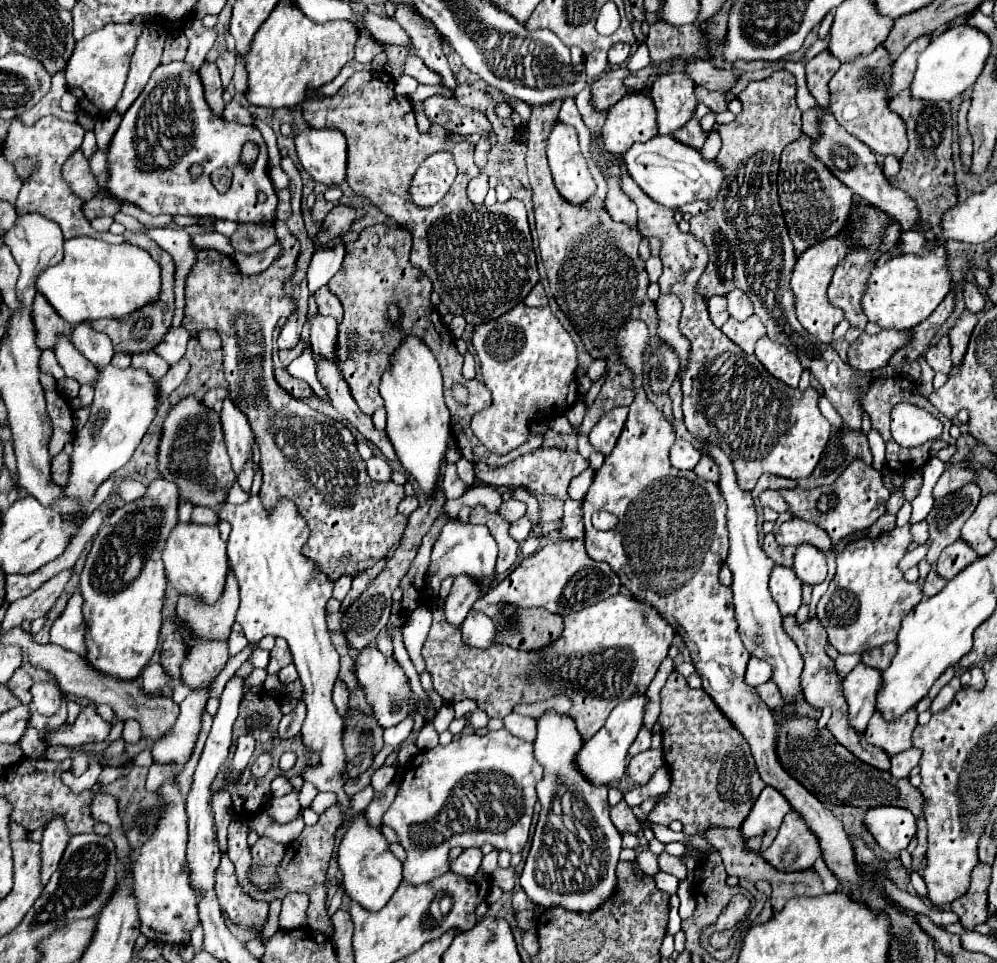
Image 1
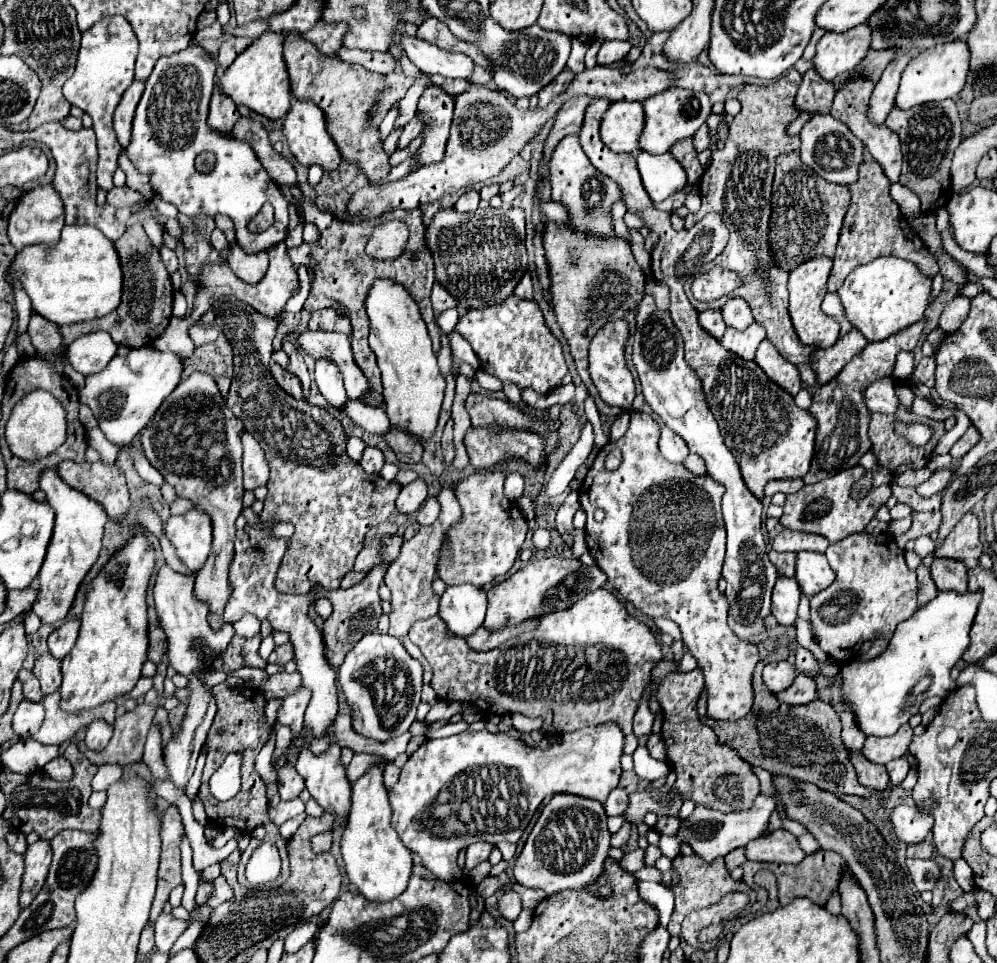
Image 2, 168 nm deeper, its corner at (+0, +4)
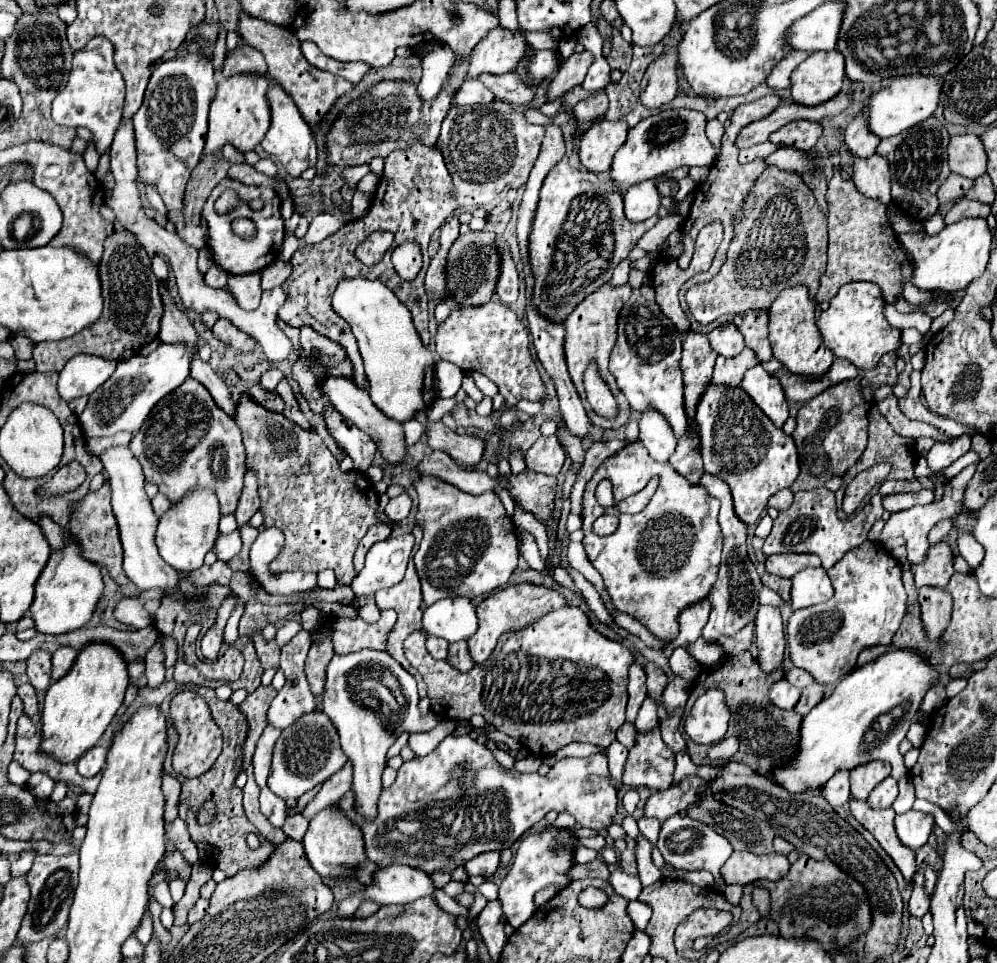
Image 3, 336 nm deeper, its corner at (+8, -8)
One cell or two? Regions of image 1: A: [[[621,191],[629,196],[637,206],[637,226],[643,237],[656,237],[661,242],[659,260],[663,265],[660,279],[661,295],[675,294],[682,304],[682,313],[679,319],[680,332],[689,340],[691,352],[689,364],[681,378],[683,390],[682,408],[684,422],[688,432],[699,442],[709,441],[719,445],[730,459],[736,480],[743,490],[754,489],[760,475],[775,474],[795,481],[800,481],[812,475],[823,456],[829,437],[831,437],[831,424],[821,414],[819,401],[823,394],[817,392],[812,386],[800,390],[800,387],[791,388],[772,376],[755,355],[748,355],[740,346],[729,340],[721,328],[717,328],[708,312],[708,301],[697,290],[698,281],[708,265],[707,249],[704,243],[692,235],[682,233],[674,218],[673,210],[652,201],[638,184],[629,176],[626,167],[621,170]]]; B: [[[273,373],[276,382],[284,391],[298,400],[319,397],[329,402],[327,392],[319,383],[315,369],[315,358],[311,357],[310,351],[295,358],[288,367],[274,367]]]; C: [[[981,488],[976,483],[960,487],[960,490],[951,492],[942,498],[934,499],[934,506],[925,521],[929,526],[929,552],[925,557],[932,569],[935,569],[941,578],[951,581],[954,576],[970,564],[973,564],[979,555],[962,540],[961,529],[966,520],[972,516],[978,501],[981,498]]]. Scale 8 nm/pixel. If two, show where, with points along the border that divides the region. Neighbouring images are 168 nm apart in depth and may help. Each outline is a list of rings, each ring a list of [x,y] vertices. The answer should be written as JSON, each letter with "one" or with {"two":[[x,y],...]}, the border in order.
{"A":"one","B":{"two":[[286,368],[291,375],[303,379],[318,396]]},"C":{"two":[[960,537],[958,536],[953,539],[943,549],[937,557],[935,568]]}}

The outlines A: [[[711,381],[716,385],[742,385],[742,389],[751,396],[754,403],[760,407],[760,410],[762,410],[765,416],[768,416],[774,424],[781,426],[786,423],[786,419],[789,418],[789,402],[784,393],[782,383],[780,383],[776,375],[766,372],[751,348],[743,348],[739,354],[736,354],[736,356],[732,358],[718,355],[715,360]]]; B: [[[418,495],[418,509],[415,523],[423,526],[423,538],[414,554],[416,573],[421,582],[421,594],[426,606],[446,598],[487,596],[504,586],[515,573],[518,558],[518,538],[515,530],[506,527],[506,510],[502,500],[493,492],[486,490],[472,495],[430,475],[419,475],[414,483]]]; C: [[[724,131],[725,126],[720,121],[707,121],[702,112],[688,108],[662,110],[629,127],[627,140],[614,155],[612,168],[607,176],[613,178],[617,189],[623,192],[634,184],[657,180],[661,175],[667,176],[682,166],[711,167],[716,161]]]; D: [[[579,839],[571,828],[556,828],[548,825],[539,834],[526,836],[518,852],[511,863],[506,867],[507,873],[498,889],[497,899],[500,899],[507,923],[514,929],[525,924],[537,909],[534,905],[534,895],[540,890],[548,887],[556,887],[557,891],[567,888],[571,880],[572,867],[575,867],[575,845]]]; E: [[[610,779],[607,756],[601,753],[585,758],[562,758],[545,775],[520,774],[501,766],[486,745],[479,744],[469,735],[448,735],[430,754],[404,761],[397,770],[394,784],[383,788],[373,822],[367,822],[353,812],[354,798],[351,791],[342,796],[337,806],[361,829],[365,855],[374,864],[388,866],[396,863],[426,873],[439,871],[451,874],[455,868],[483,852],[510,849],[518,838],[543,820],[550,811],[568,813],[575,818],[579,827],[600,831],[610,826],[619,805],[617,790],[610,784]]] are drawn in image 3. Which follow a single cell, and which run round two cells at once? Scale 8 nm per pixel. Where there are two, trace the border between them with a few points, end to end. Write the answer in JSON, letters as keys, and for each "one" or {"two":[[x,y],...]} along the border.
{"A":{"two":[[758,360],[742,376],[741,384]]},"B":"one","C":{"two":[[707,121],[704,129],[705,136],[717,151]]},"D":"one","E":"one"}

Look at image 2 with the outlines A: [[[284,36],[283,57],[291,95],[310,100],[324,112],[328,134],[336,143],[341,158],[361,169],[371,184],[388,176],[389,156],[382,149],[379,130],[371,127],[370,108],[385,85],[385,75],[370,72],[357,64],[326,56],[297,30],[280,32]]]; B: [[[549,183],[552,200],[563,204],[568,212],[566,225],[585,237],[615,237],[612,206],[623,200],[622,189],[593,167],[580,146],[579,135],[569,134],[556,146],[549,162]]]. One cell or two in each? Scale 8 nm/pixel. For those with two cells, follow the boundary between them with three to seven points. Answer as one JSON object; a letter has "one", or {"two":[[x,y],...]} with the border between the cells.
{"A":"one","B":"one"}

